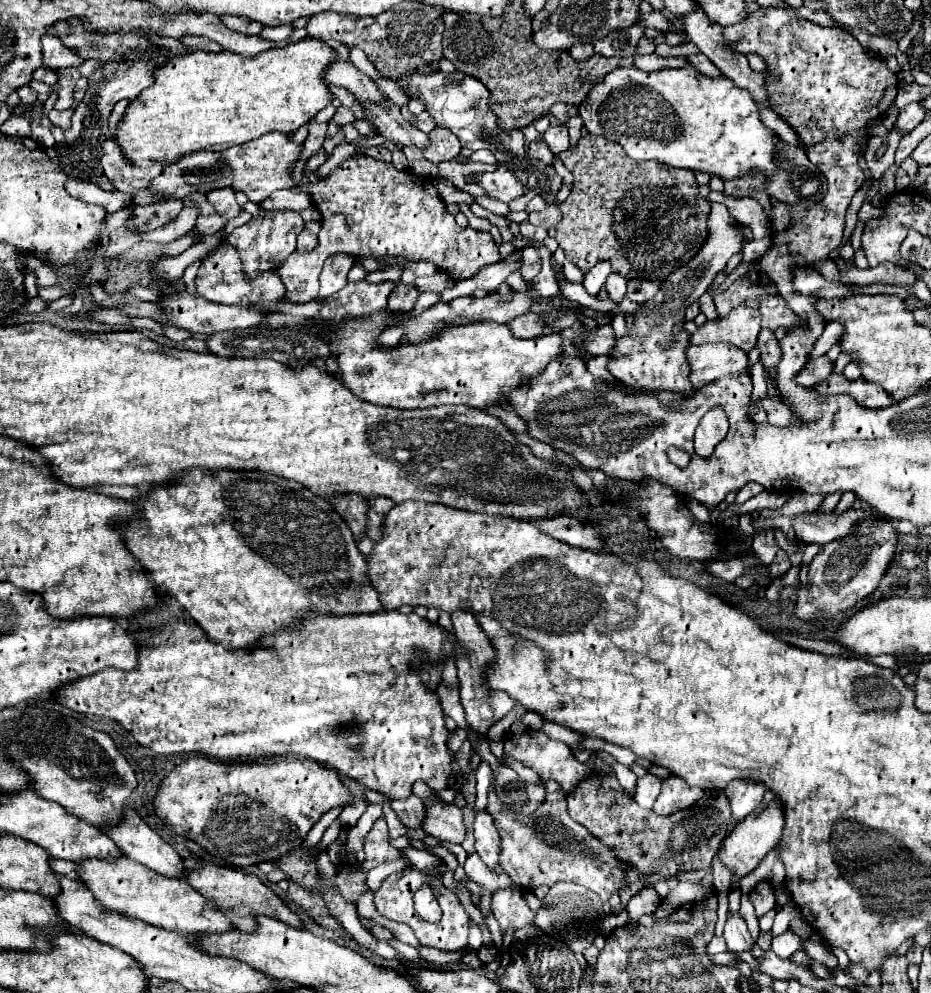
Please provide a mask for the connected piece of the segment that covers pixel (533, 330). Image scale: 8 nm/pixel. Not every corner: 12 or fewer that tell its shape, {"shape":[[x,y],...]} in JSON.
{"shape":[[528,312],[508,326],[520,338],[542,336],[544,316]]}

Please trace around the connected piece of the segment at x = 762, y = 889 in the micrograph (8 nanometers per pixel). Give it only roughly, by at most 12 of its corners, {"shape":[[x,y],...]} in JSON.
{"shape":[[768,878],[758,880],[750,892],[756,916],[776,906],[774,886]]}

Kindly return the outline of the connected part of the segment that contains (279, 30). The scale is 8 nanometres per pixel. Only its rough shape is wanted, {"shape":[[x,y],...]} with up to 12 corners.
{"shape":[[282,24],[266,28],[260,36],[270,42],[284,44],[292,36],[294,26]]}

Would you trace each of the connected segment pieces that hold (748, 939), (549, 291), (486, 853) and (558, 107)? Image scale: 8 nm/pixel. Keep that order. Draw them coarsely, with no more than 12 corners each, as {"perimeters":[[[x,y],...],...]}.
{"perimeters":[[[728,914],[724,940],[732,952],[746,952],[754,944],[746,920]],[[548,262],[532,280],[532,290],[542,298],[556,298],[556,276]],[[476,812],[476,852],[488,868],[500,858],[500,836],[492,816]],[[560,103],[548,112],[566,122],[578,114],[574,105]]]}

